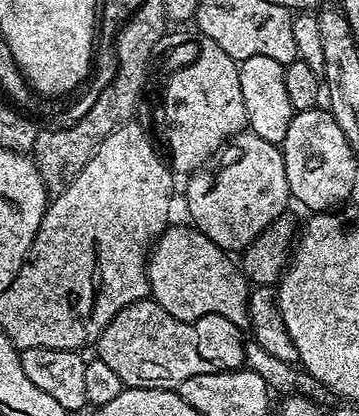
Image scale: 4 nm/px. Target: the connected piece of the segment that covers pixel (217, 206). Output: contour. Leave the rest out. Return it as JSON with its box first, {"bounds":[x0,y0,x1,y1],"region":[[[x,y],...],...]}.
{"bounds":[187,131,292,251],"region":[[[244,131],[231,138],[221,150],[223,166],[219,169],[219,174],[206,185],[203,181],[191,181],[187,185],[187,213],[190,224],[196,229],[200,229],[204,235],[217,247],[224,251],[242,251],[246,249],[265,227],[269,227],[279,217],[288,212],[287,201],[292,200],[289,191],[289,179],[285,179],[285,159],[280,146],[269,143],[269,139],[261,139],[261,135]]]}

